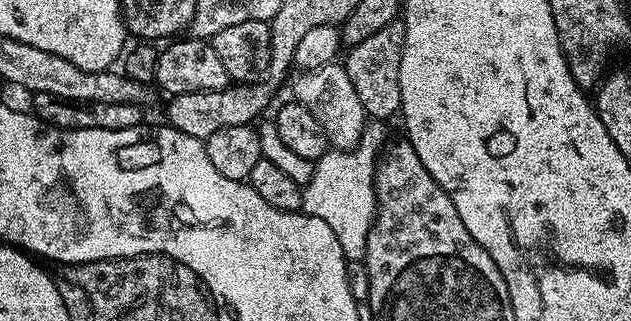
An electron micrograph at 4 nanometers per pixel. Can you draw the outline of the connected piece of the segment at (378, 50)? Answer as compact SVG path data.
M399 18L388 22L384 30L376 30L372 38L360 42L349 49L344 56L344 67L348 78L352 78L352 86L360 97L360 106L364 106L367 117L378 122L386 122L389 116L399 115L402 99L400 98L400 58L404 54L404 38L406 37L406 21Z

